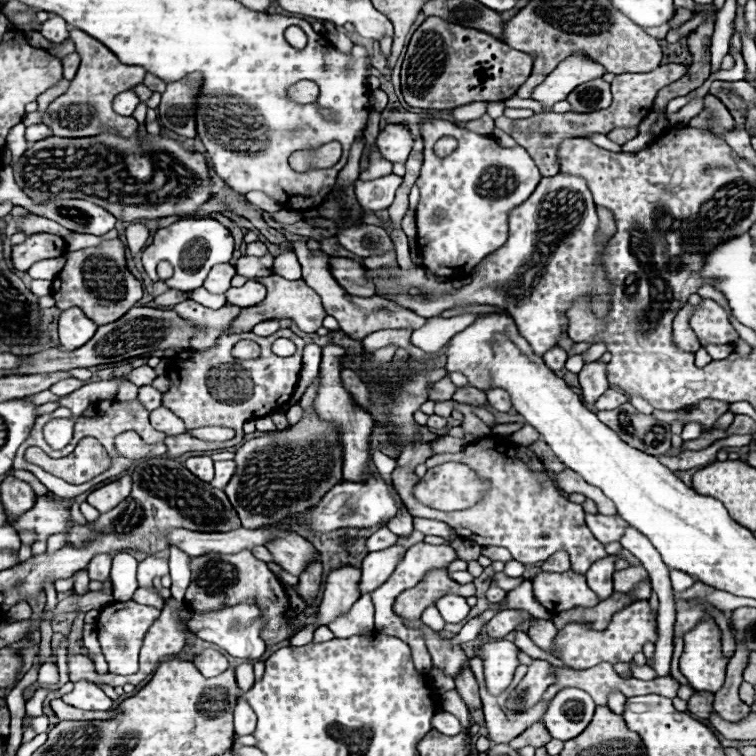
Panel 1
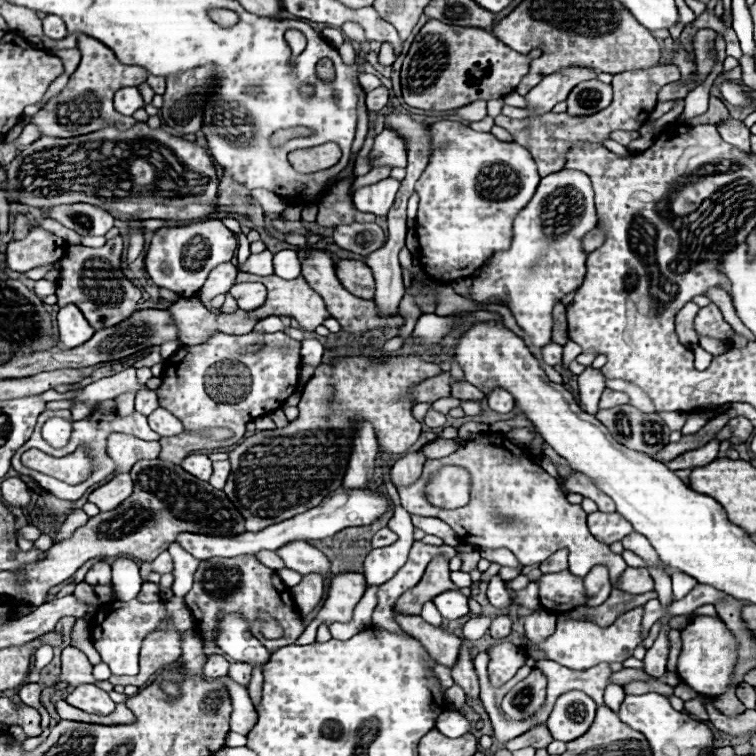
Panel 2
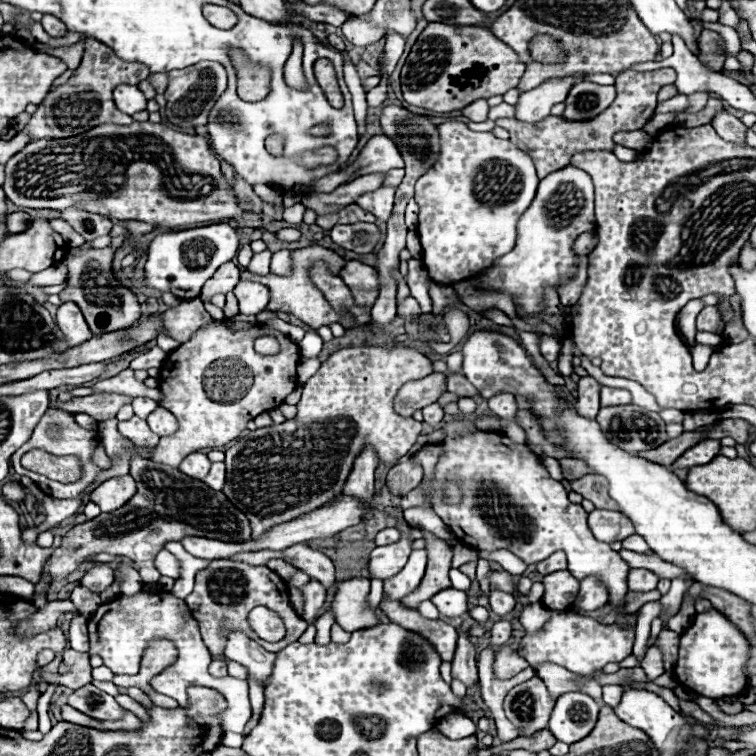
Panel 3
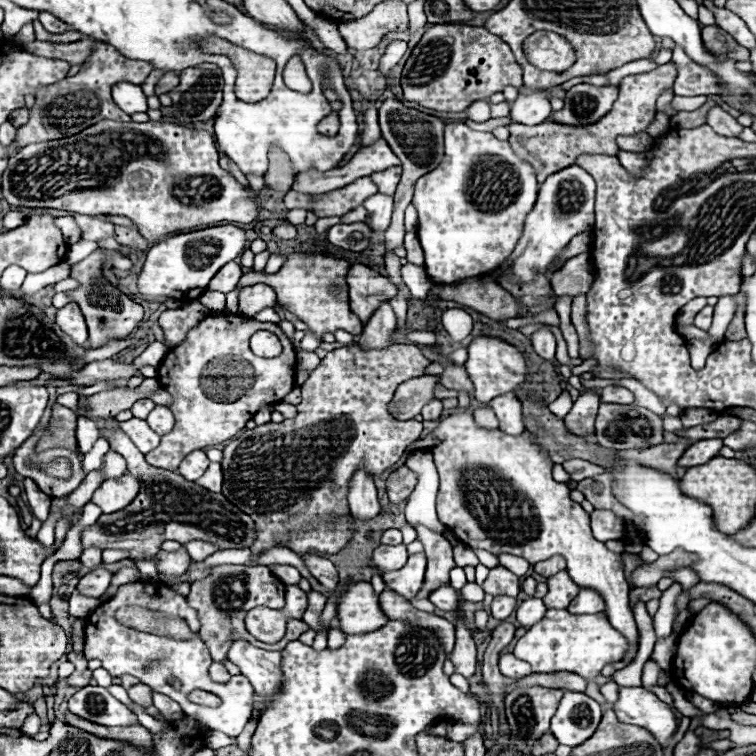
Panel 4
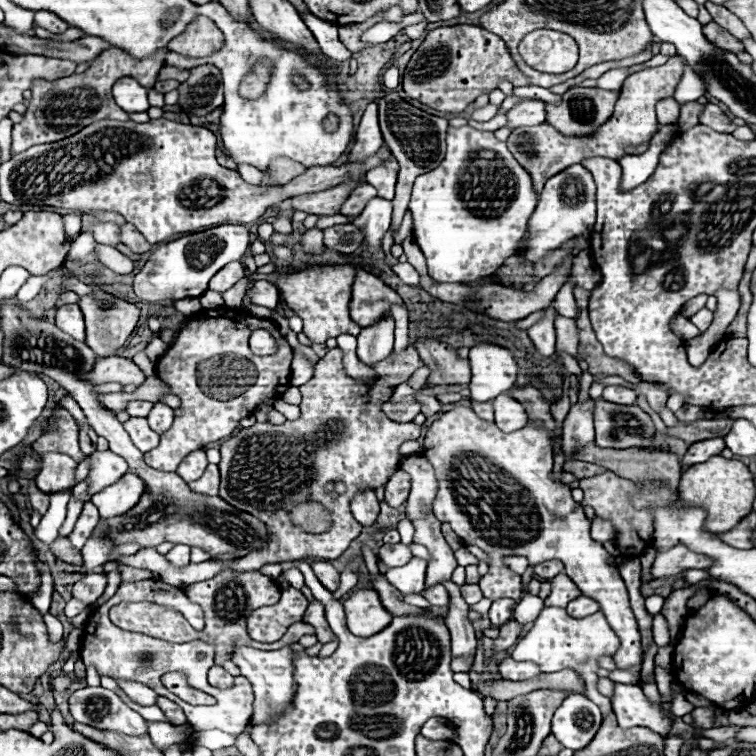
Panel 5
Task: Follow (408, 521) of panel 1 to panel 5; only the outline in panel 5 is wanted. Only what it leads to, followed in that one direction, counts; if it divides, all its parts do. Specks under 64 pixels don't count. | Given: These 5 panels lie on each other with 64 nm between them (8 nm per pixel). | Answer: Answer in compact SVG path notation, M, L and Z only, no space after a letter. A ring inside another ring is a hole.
M402 542L400 544L384 544L378 552L378 558L388 568L396 568L396 566L404 566L406 562L410 562L412 552L410 552L410 546L402 544Z

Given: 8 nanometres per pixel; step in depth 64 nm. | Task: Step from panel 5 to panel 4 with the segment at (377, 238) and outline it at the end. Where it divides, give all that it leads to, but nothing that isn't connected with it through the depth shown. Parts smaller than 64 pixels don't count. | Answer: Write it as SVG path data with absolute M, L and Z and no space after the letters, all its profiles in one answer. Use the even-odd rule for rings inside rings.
M374 194L364 202L370 220L366 222L372 232L384 232L390 226L392 216L392 198L384 194Z

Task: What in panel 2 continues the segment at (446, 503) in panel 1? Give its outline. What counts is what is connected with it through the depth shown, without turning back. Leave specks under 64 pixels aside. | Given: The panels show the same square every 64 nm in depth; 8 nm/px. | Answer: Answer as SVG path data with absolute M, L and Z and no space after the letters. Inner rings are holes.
M444 466L428 482L426 496L440 508L466 506L470 500L470 474L458 466Z

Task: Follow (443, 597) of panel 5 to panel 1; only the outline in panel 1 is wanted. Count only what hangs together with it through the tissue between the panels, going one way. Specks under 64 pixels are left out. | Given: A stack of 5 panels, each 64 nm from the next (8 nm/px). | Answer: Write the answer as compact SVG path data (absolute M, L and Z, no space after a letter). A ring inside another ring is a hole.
M446 594L444 598L440 598L436 602L436 608L440 610L442 618L450 624L456 624L456 622L464 620L466 614L470 612L470 606L466 604L466 598L456 596L456 594Z

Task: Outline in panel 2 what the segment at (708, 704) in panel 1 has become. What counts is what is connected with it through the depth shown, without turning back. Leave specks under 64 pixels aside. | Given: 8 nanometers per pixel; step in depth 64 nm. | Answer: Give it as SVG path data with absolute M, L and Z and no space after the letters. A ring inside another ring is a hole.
M700 698L688 700L688 702L684 702L684 710L686 710L688 714L696 716L698 720L704 720L704 722L708 722L708 714L706 714L706 708L704 708L704 700L700 700Z

